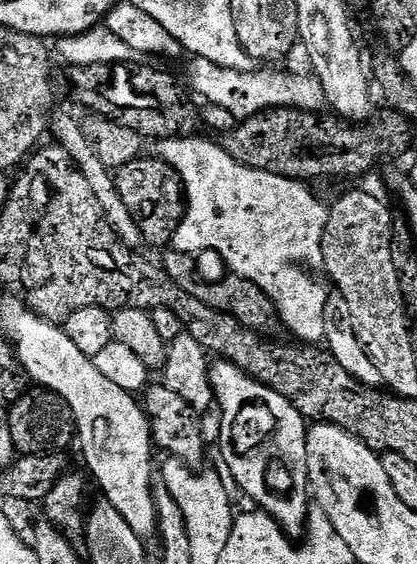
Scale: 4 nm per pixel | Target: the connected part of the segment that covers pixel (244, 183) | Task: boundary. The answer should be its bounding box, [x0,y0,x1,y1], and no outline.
[155,135,329,345]

